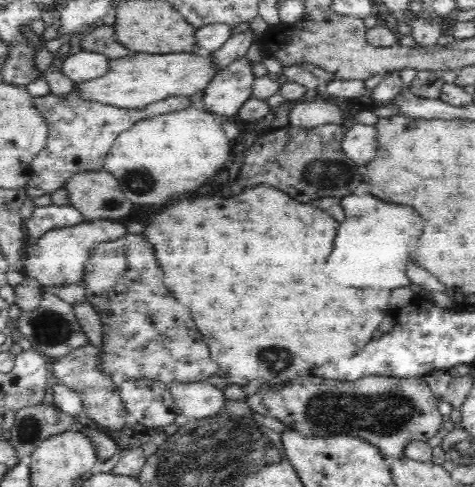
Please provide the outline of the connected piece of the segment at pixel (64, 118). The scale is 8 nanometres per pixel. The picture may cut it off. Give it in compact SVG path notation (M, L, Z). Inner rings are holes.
M74 88L64 97L49 93L33 97L32 101L47 124L48 138L45 149L32 161L31 177L25 186L25 193L29 198L53 195L65 188L69 178L80 170L103 169L105 156L117 136L137 122L191 106L189 96L169 96L165 100L147 104L145 108L119 108L78 98Z

